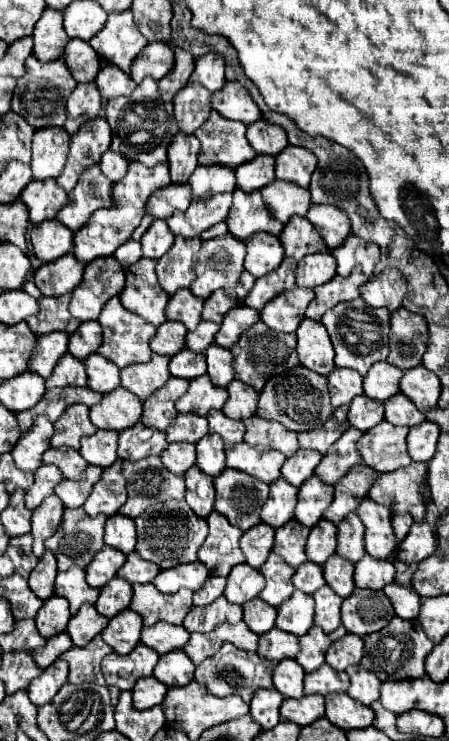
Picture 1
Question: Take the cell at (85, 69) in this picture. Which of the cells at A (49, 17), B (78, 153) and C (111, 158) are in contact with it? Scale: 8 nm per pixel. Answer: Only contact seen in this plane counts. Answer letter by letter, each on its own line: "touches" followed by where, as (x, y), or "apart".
A: touches (64, 48)
B: apart
C: apart

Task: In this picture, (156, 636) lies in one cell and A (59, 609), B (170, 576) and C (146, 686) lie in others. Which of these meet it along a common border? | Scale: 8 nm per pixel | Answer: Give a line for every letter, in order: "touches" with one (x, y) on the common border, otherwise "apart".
A: apart
B: apart
C: apart

